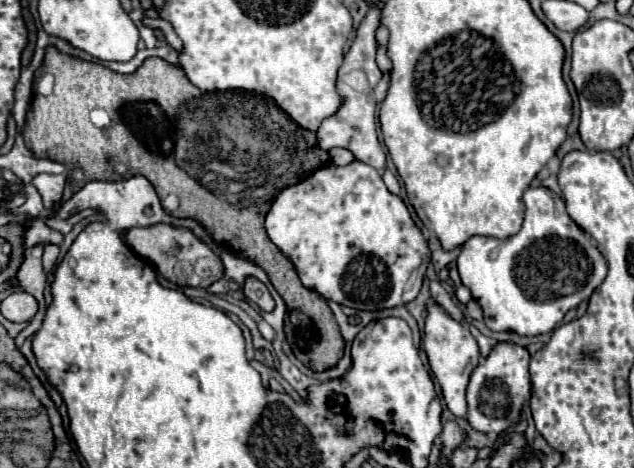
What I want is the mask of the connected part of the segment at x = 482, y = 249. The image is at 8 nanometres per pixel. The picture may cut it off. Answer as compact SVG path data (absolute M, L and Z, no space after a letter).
M545 186L529 188L523 194L525 200L525 220L523 228L505 240L473 236L461 246L461 254L457 258L461 282L471 290L473 298L479 302L483 310L483 320L487 328L495 332L515 332L523 336L537 336L551 332L563 316L575 308L581 300L587 300L591 292L605 280L607 264L603 254L589 242L589 238L581 232L581 228L569 218L565 212L563 200Z

